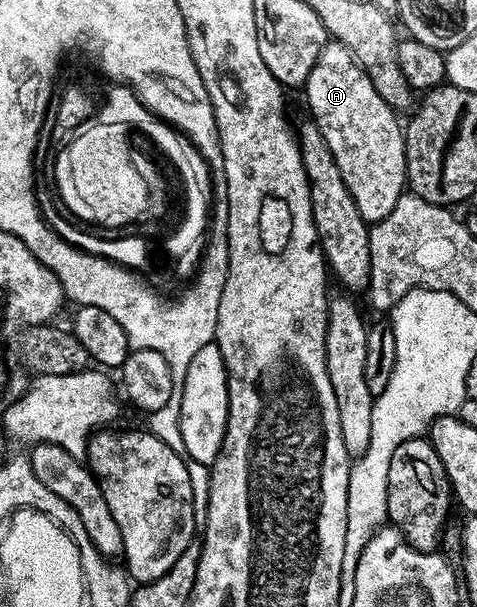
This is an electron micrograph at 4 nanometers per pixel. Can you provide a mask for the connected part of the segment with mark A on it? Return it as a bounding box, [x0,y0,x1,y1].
[304,40,407,224]

